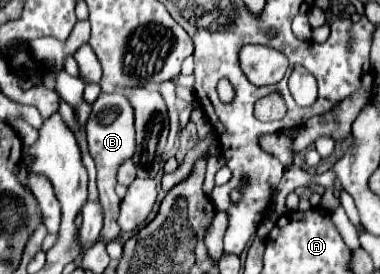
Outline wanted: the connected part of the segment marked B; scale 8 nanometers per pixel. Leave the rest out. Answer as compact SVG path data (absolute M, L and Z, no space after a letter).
M116 91L116 93L102 93L96 103L92 105L92 115L86 123L86 133L88 133L88 147L90 147L90 155L96 163L98 169L98 193L104 205L104 229L102 229L102 237L104 239L114 239L120 233L118 227L118 213L120 213L120 199L114 191L116 187L116 173L120 169L120 165L126 159L132 159L134 151L136 151L136 139L134 139L134 109L130 107L130 101L126 99L124 93Z

